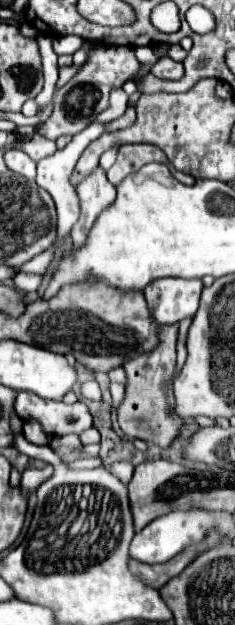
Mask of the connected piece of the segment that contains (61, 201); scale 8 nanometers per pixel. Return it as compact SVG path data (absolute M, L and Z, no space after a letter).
M92 122L88 128L84 128L82 132L78 132L72 142L62 148L62 150L56 150L56 154L44 158L38 162L38 176L36 176L36 184L40 188L44 188L46 192L50 192L54 204L56 204L57 212L57 234L58 240L64 240L66 236L70 234L72 226L78 222L78 216L80 216L80 204L78 204L78 194L76 194L76 188L70 184L70 176L74 172L74 166L80 158L80 154L84 152L84 148L96 140L100 134L106 132L106 124L100 124L100 122Z

